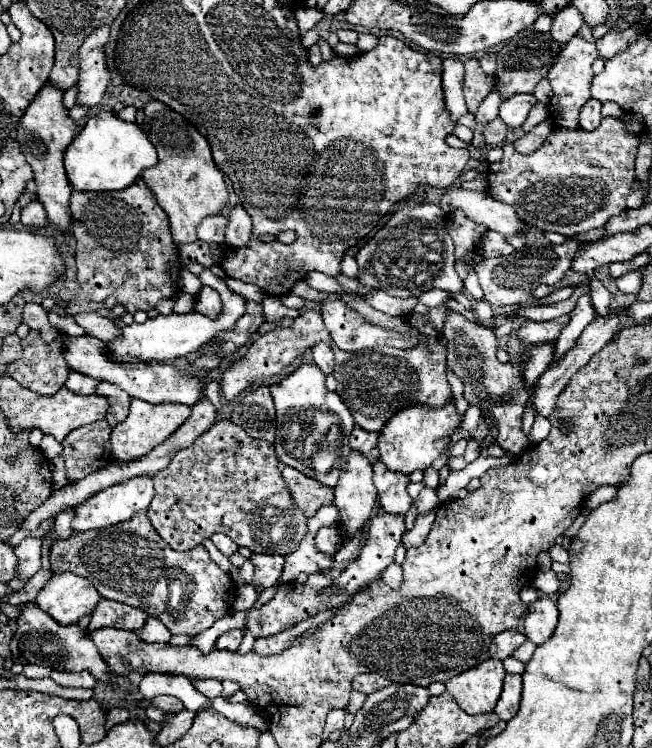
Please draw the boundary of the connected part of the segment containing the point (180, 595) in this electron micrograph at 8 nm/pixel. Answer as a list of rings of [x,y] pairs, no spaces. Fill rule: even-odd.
[[[146,512],[104,530],[74,532],[68,540],[56,542],[50,552],[54,574],[72,572],[88,578],[100,596],[130,606],[146,608],[172,630],[172,634],[200,634],[230,612],[234,584],[220,570],[200,544],[194,550],[174,552],[152,528]]]

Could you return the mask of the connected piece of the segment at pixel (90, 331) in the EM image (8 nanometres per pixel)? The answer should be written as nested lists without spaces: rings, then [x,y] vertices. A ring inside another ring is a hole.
[[[82,312],[82,314],[76,314],[74,320],[78,326],[82,326],[86,330],[88,336],[94,336],[98,340],[112,342],[122,336],[122,328],[98,312]]]

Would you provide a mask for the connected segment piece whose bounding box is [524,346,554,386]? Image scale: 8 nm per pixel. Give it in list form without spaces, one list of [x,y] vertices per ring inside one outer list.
[[[532,346],[532,362],[528,362],[528,370],[524,370],[524,380],[528,382],[528,386],[532,386],[550,366],[552,352],[554,346]]]

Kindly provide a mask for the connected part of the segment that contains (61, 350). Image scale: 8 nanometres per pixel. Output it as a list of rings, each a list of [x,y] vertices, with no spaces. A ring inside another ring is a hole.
[[[31,330],[26,336],[22,339],[22,346],[24,346],[24,354],[18,362],[12,362],[12,366],[8,366],[8,376],[12,376],[16,382],[20,382],[20,386],[32,390],[32,392],[38,392],[42,396],[52,396],[56,394],[64,382],[66,382],[66,376],[70,372],[64,356],[66,356],[66,348],[64,348],[64,342],[68,340],[68,334],[60,332],[56,336],[56,340],[52,342],[46,342],[43,340],[39,332]]]

